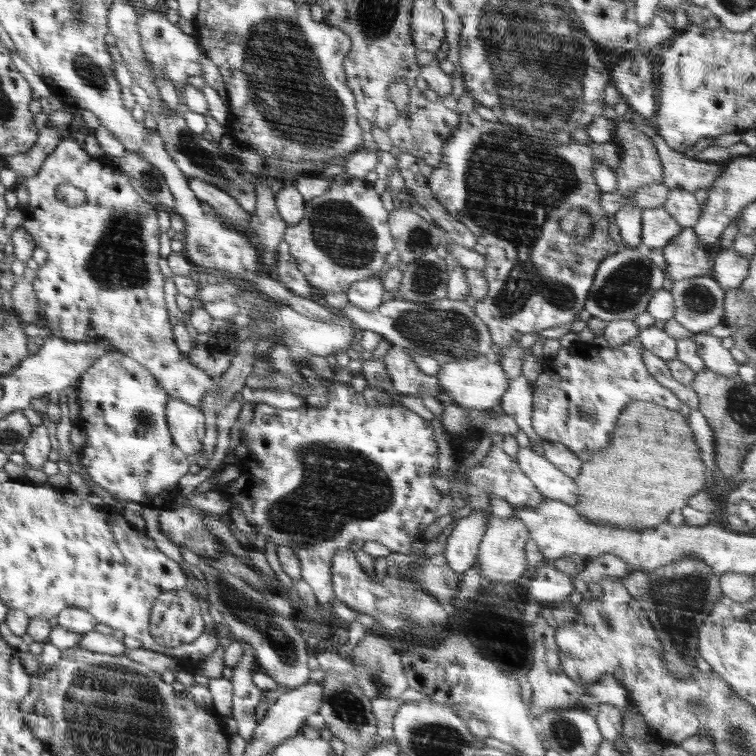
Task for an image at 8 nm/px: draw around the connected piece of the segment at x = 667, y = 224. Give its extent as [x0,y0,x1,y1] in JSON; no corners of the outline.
[641,206,683,250]

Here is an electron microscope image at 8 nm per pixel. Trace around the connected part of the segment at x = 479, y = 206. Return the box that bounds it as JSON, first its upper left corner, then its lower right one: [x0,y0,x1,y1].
[428,110,621,350]

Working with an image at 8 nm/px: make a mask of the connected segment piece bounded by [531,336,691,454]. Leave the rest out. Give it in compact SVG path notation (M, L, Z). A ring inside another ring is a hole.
M638 336L618 348L601 346L596 342L582 340L562 347L555 357L542 363L542 373L536 378L533 388L533 412L531 418L534 432L552 442L568 447L573 453L602 451L610 443L610 433L616 426L616 419L628 404L635 401L645 401L670 408L687 417L691 408L679 400L672 391L662 386L648 371L644 364L644 346Z

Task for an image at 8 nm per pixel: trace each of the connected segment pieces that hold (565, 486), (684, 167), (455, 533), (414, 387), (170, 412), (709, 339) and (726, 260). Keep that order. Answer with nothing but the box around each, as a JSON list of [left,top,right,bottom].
[[516,446,578,507],[632,112,721,194],[443,510,486,582],[382,344,442,397],[165,399,205,456],[692,333,740,376],[712,249,751,291]]

